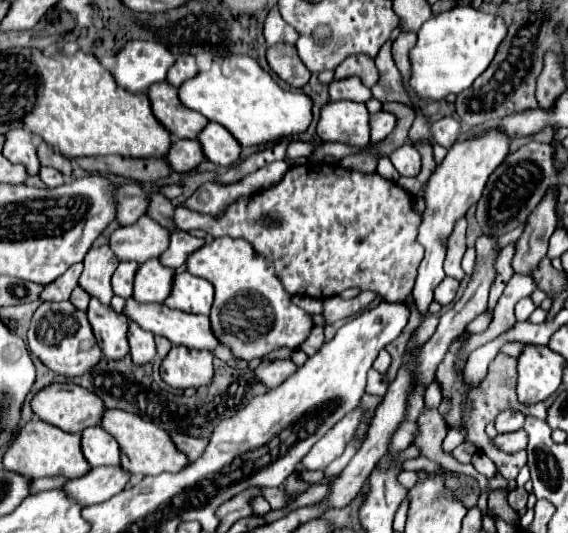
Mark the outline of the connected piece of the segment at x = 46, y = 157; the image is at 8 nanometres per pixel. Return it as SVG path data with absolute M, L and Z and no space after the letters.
M42 142L42 144L38 146L38 158L40 158L42 166L52 166L52 168L60 170L60 172L66 176L66 180L70 180L70 176L72 176L72 166L70 166L70 162L68 162L64 156L56 154L54 150L50 150L50 146L48 146L46 142Z

